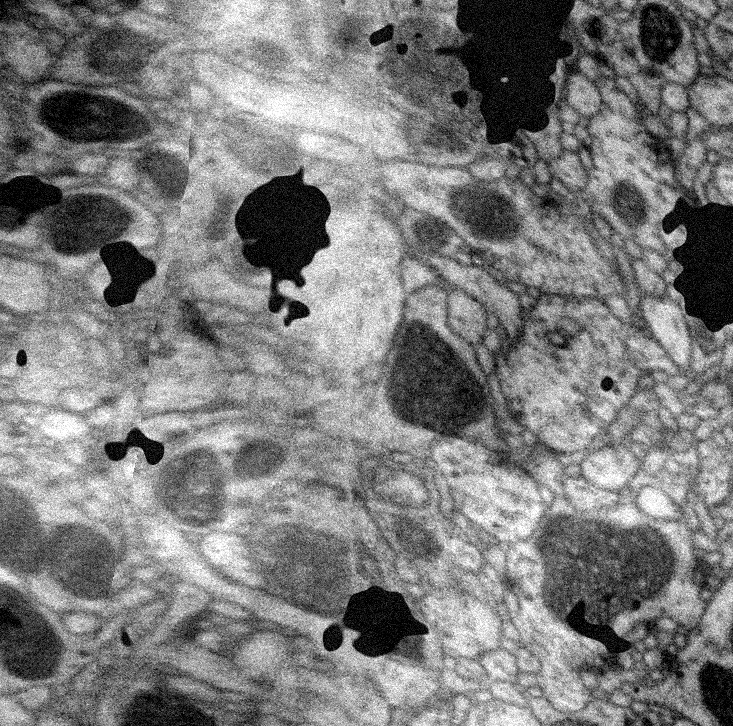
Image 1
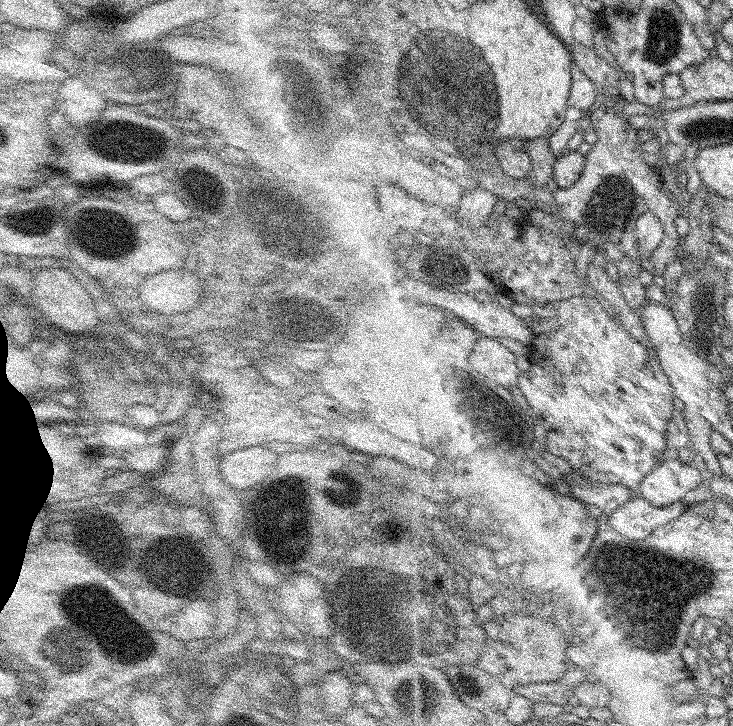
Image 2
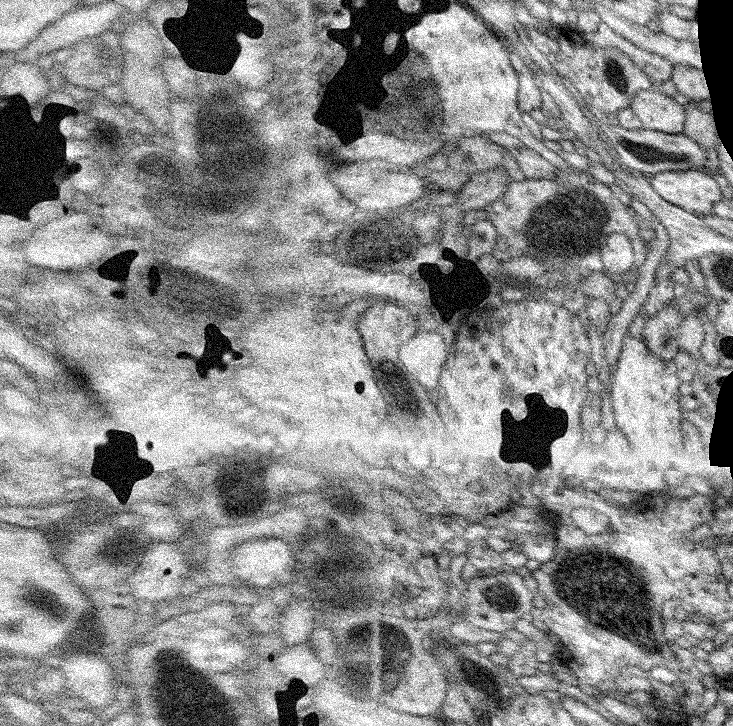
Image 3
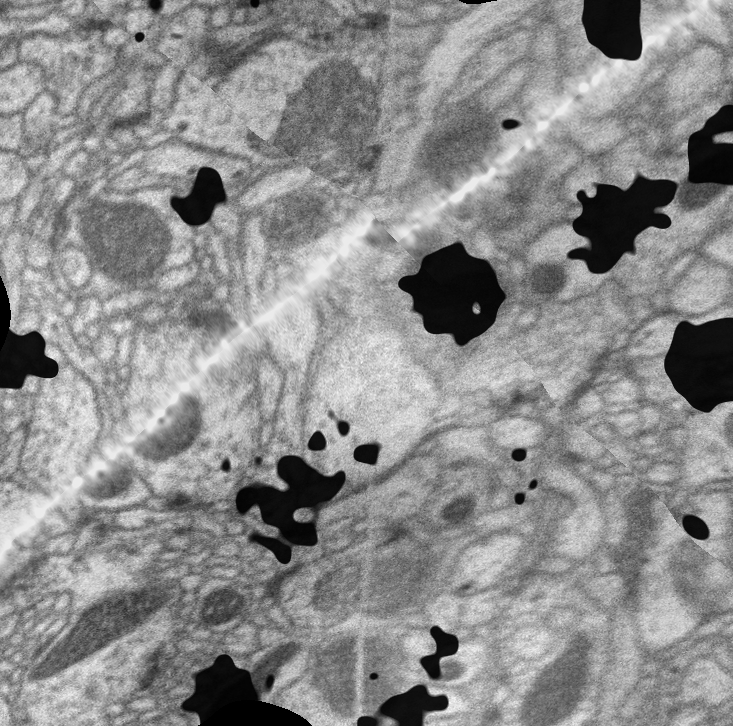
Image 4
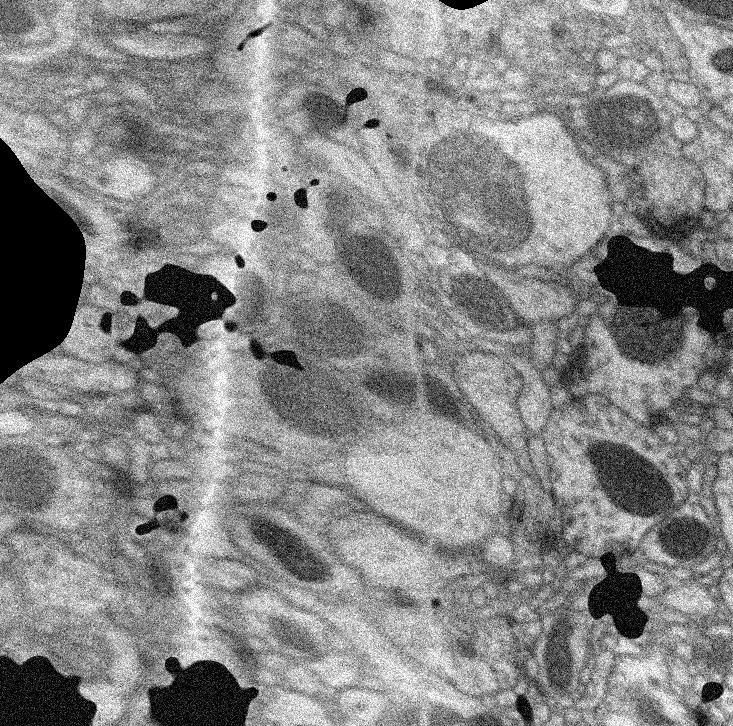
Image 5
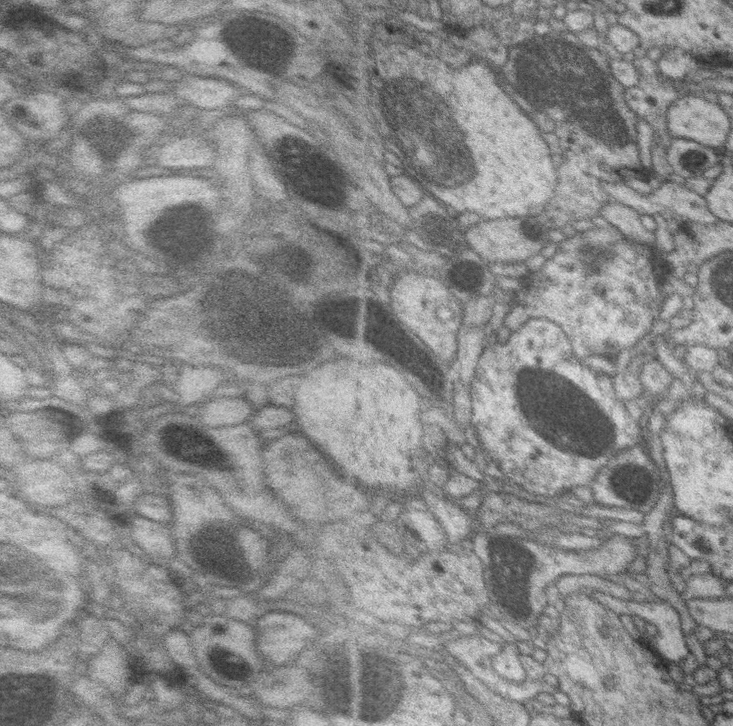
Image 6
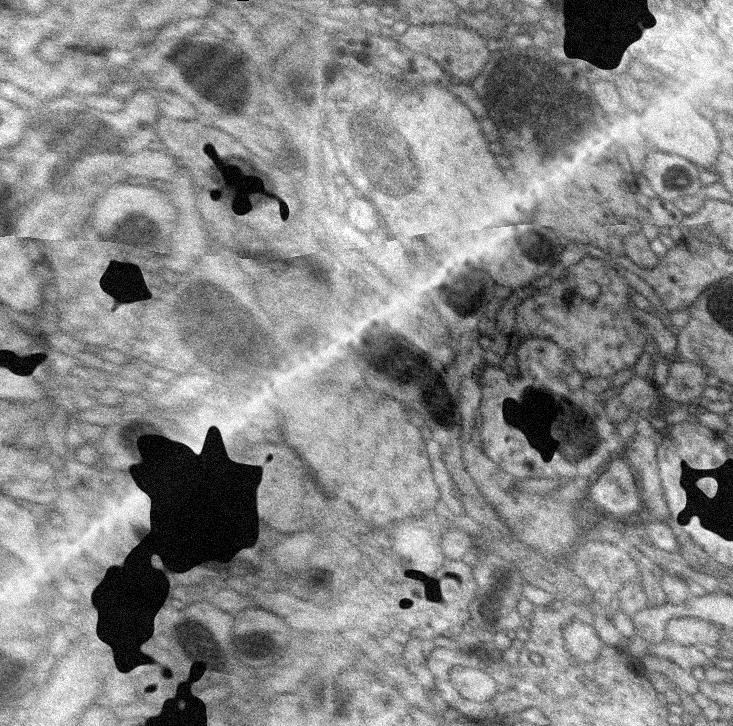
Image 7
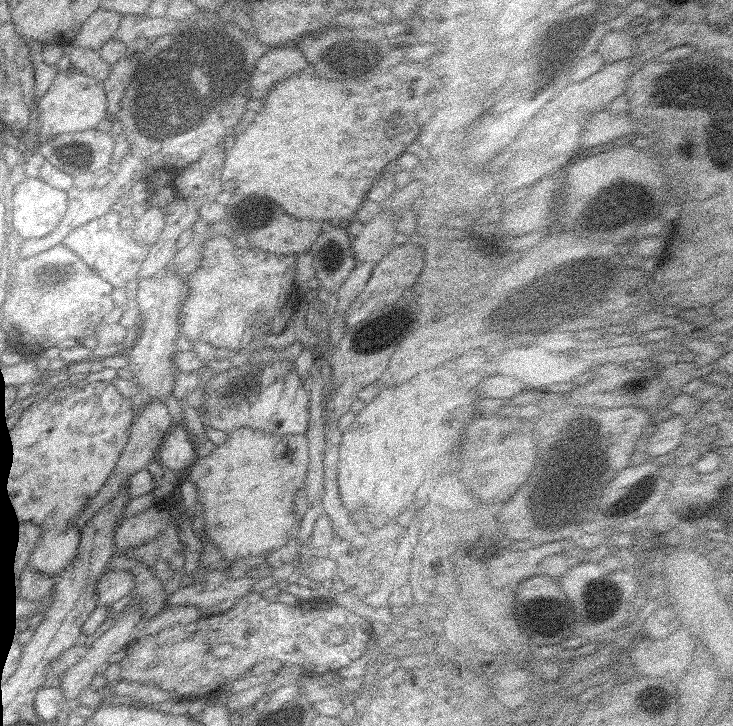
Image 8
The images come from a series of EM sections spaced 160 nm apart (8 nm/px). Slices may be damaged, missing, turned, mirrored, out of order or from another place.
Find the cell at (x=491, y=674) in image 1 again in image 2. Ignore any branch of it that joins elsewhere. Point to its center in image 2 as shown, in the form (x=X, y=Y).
(x=556, y=692)

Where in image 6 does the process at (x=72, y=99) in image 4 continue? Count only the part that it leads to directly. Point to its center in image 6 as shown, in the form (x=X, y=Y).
(x=651, y=100)

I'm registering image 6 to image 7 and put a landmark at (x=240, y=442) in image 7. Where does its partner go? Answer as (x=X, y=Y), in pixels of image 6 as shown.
(x=256, y=440)

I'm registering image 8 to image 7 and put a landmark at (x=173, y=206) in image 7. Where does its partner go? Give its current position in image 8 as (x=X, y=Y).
(x=594, y=175)

